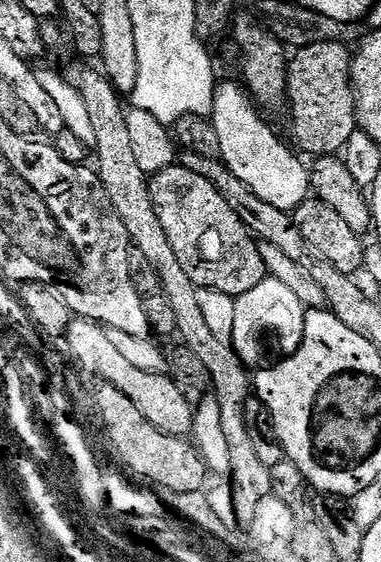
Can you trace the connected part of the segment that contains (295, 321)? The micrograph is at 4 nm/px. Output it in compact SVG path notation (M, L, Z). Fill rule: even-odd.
M273 278L264 279L260 282L260 286L248 290L248 294L237 297L236 303L238 313L234 323L232 344L238 350L238 357L247 366L259 363L257 360L262 356L262 347L266 344L266 336L271 336L278 343L282 354L297 349L303 338L306 337L308 309L305 304L300 302L300 298L296 298L296 294L292 294L292 290L288 286L284 286L284 282Z

